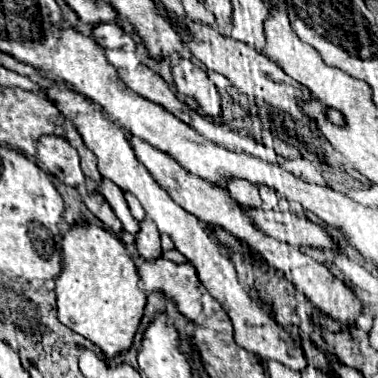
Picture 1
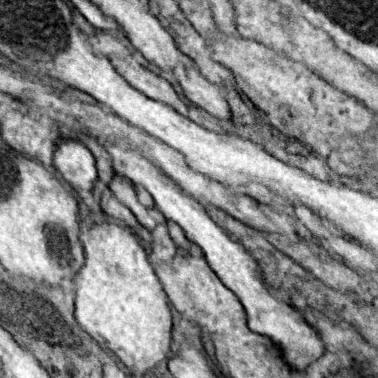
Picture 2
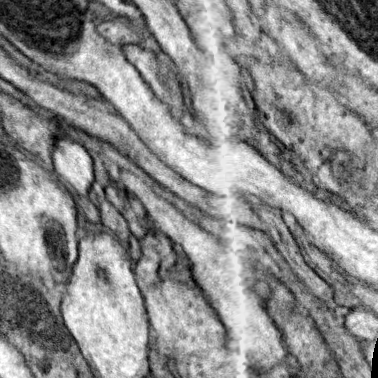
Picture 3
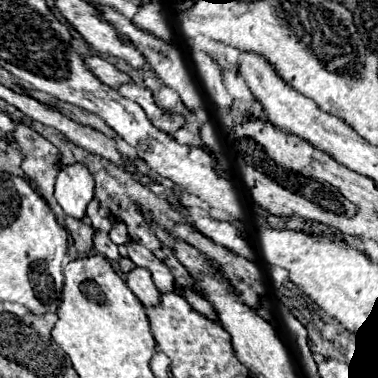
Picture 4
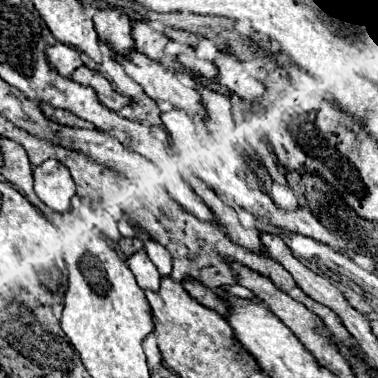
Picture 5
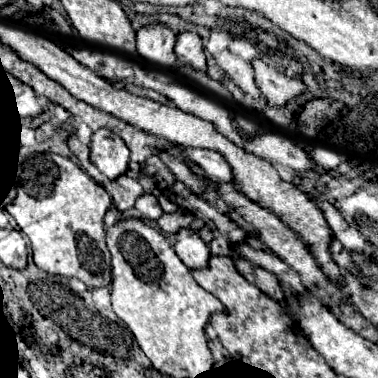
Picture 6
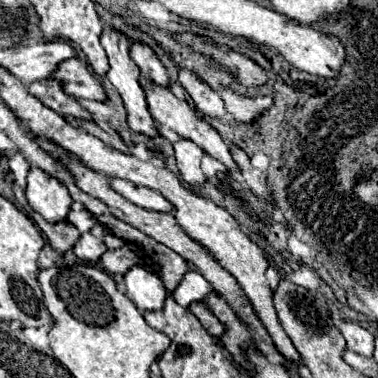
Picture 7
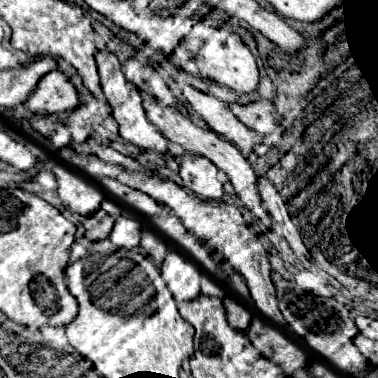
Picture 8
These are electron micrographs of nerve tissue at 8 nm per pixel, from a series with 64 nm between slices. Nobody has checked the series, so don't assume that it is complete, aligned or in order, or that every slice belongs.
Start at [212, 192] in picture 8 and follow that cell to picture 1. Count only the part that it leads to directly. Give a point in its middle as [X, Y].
[190, 82]

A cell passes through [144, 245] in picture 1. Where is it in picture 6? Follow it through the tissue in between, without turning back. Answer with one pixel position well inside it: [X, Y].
[192, 250]

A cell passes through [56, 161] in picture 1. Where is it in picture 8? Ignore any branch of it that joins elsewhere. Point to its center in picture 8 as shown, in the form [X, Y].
[82, 192]

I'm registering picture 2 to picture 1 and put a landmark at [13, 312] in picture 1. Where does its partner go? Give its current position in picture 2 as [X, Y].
[30, 312]

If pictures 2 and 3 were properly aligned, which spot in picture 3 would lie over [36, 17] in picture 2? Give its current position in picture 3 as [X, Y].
[50, 7]

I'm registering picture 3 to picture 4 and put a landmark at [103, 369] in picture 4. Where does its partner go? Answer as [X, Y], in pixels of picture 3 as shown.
[107, 361]

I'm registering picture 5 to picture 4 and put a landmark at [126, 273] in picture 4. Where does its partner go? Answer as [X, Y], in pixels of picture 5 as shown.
[127, 248]

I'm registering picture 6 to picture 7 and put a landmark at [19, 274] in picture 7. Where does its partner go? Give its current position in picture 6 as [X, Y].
[83, 239]

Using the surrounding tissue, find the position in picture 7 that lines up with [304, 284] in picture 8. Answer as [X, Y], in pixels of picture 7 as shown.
[296, 277]

